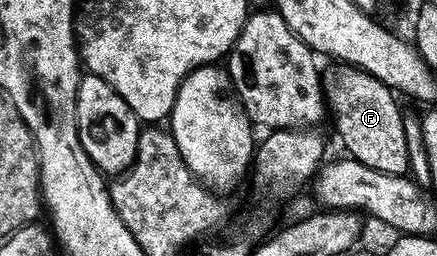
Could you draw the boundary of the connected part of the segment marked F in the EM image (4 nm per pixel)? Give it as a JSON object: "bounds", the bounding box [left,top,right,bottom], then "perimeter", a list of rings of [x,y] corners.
{"bounds":[323,62,409,176],"perimeter":[[[337,62],[332,66],[334,68],[324,69],[323,72],[323,95],[331,120],[333,116],[333,124],[337,127],[337,136],[349,151],[346,153],[352,159],[363,162],[363,166],[371,166],[371,170],[392,176],[406,175],[409,163],[405,118],[393,89],[351,64]]]}

